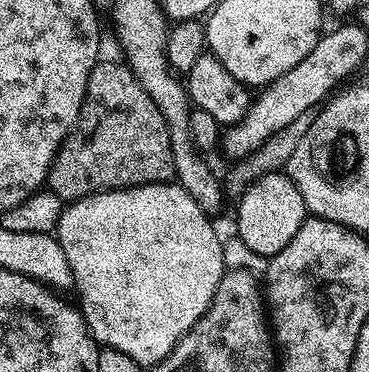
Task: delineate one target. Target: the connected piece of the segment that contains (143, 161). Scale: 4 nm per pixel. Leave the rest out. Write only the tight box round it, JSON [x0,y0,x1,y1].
[46,59,175,202]

